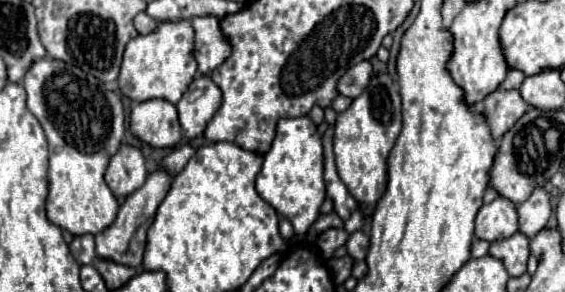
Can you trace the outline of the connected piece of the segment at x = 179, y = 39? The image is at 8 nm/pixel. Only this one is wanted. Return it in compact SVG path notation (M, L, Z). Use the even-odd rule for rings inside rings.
M189 19L161 21L147 35L137 35L131 39L123 53L119 89L125 97L133 101L147 101L153 97L177 103L185 93L187 85L197 73L197 61L193 57L193 27Z

